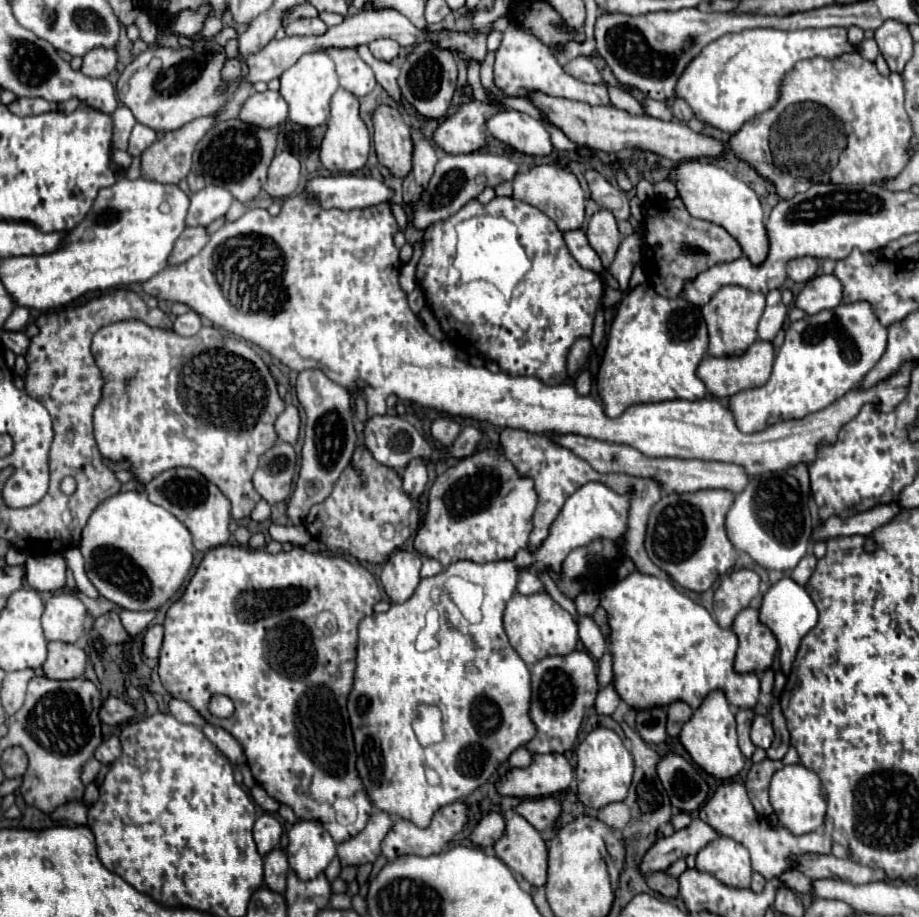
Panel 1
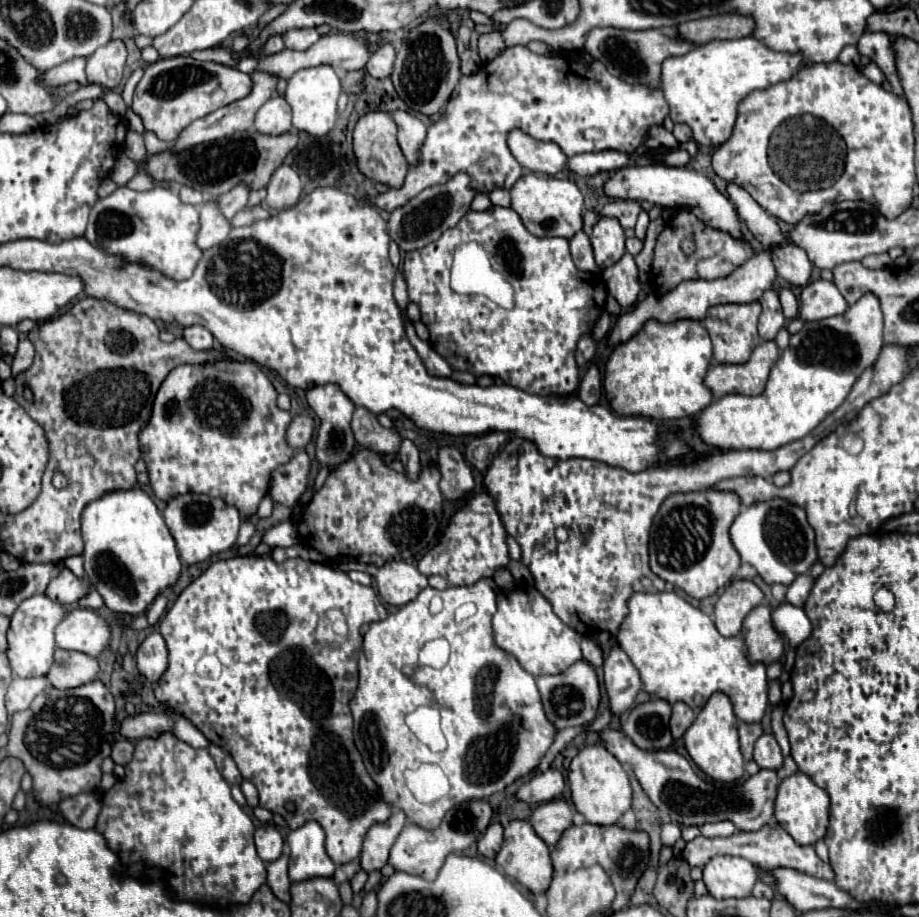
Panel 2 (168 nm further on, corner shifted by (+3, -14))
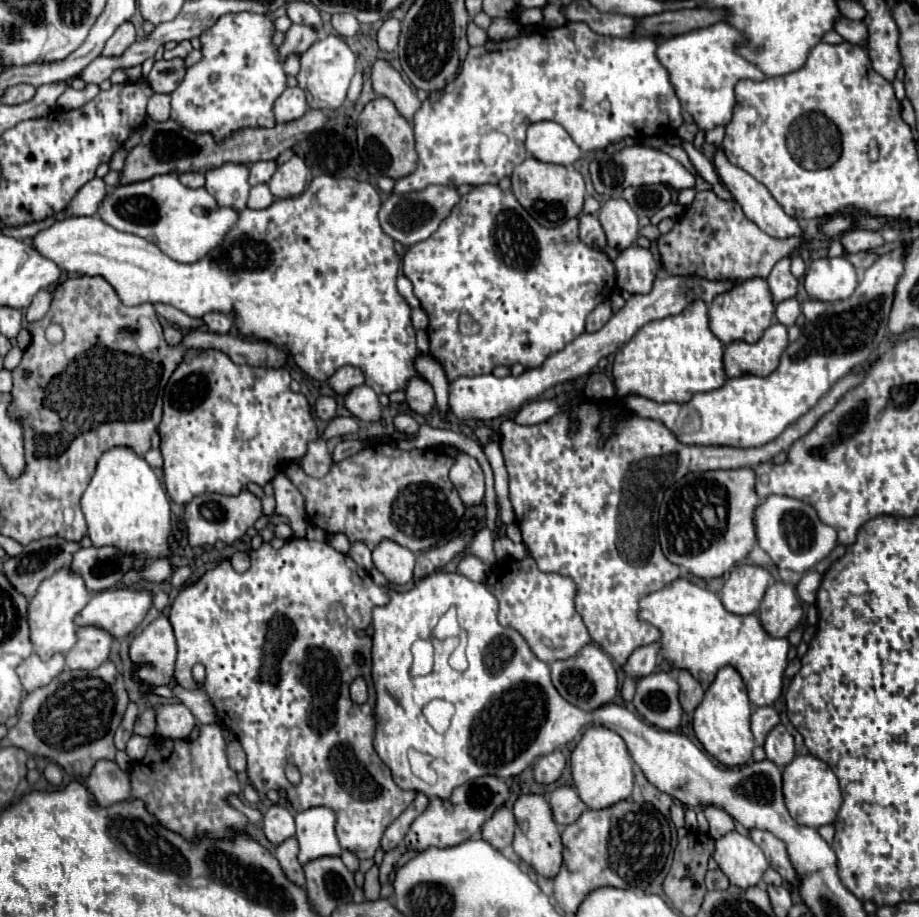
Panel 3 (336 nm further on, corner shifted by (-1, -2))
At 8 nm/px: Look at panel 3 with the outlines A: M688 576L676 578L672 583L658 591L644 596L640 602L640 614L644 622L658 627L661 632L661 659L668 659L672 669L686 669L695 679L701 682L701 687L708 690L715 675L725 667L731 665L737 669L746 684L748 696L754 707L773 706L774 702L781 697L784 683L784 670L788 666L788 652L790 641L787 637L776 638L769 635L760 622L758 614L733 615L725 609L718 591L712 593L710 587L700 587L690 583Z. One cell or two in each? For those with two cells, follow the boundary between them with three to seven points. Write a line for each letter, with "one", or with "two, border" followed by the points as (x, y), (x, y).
A: one

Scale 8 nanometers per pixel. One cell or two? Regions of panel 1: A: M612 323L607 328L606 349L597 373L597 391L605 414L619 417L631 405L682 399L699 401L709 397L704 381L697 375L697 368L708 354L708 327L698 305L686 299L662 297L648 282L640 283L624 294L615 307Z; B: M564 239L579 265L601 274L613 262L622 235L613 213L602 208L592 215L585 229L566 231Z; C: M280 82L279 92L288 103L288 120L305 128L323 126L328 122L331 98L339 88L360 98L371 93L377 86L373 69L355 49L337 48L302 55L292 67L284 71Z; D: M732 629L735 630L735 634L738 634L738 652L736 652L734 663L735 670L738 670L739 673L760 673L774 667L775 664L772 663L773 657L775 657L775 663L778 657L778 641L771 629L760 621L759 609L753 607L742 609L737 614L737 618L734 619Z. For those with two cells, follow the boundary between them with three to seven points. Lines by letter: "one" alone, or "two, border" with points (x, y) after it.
A: one
B: two, border (585, 229), (589, 244), (598, 255), (604, 268)
C: two, border (326, 52), (334, 63), (340, 87)
D: one

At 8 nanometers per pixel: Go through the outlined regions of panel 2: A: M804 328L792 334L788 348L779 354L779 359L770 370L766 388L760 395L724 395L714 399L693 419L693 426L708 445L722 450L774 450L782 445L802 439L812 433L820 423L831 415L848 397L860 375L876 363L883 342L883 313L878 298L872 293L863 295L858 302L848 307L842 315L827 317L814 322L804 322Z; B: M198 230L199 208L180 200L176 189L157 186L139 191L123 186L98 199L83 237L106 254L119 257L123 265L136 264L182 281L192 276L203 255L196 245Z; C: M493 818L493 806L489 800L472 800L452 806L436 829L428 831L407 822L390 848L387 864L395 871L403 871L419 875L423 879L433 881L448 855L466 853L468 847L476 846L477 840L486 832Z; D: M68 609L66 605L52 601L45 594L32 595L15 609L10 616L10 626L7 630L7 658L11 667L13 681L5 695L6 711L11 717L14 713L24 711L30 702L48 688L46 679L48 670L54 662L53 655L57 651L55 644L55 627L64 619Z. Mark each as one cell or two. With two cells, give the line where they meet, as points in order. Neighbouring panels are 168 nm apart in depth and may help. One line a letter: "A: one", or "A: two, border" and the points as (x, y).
A: one
B: one
C: one
D: two, border (44, 676), (28, 677), (13, 678)

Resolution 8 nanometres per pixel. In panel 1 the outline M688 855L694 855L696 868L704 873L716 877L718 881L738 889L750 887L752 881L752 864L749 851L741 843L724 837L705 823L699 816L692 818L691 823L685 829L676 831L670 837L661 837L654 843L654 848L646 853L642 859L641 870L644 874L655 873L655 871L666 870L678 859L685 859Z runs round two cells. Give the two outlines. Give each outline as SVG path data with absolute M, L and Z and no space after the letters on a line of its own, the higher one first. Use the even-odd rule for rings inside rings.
M699 816L692 818L685 829L676 831L670 837L661 837L654 843L654 848L646 853L642 859L641 870L644 874L666 870L678 859L685 859L688 855L697 856L701 849L718 840L722 834L705 823Z
M719 837L695 856L696 868L738 889L750 887L752 864L749 851L731 837Z

